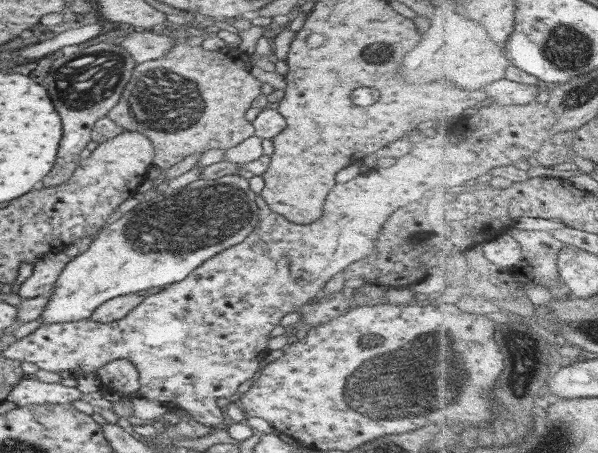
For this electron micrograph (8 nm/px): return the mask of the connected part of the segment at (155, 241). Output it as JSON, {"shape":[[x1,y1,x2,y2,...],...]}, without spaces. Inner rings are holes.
{"shape":[[239,175,222,176,216,180,197,179,174,192,150,189,143,196,132,210,107,222,93,236,91,243,81,248,80,254,72,257,64,266,44,310,38,317,40,326,88,319,97,306,111,298,180,282,192,270,202,266,202,262,208,261,208,258,242,242,259,220,254,201,256,194,250,190,247,180]]}

